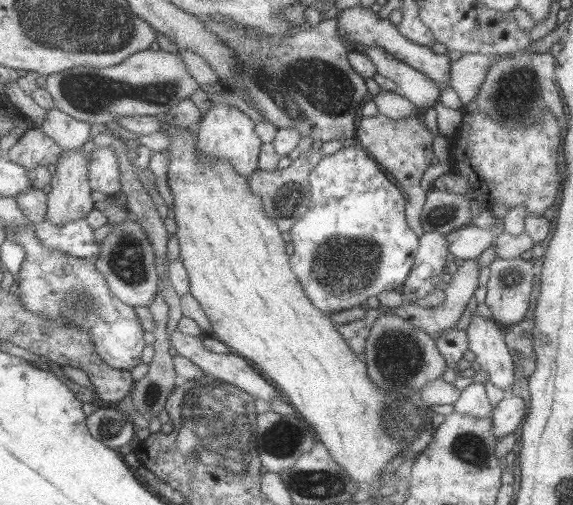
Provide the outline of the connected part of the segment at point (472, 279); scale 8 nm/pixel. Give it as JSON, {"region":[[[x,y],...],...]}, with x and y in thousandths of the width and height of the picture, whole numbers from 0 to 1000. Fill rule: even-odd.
{"region":[[[832,511],[803,521],[798,541],[777,576],[778,594],[757,610],[736,610],[726,600],[705,598],[700,608],[681,612],[684,622],[709,630],[726,650],[735,650],[757,675],[777,653],[796,648],[820,588],[834,570],[836,549]]]}

